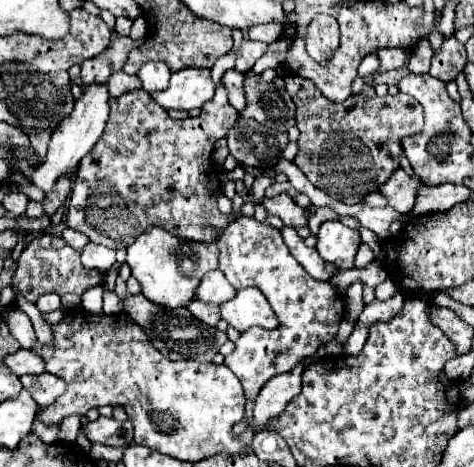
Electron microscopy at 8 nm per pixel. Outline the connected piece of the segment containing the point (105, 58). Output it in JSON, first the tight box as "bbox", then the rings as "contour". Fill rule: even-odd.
{"bbox":[80,32,146,86],"contour":[[[112,32],[112,42],[110,42],[110,46],[108,46],[102,54],[98,54],[98,56],[82,62],[82,74],[80,74],[80,76],[82,76],[84,86],[104,84],[106,78],[108,78],[112,72],[118,72],[118,70],[126,64],[128,54],[130,54],[134,48],[140,48],[140,46],[144,44],[144,40],[146,40],[146,38],[142,38],[142,40],[132,40],[130,36],[120,36],[120,34]]]}

